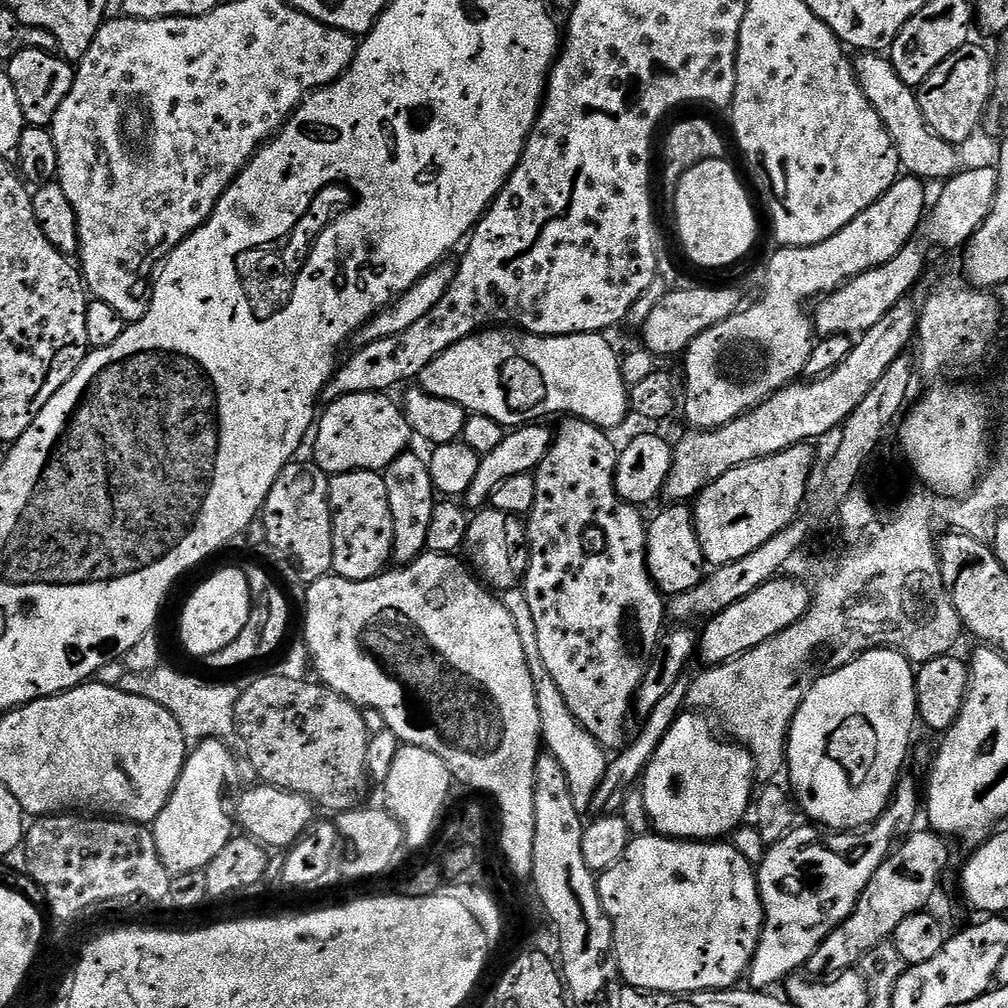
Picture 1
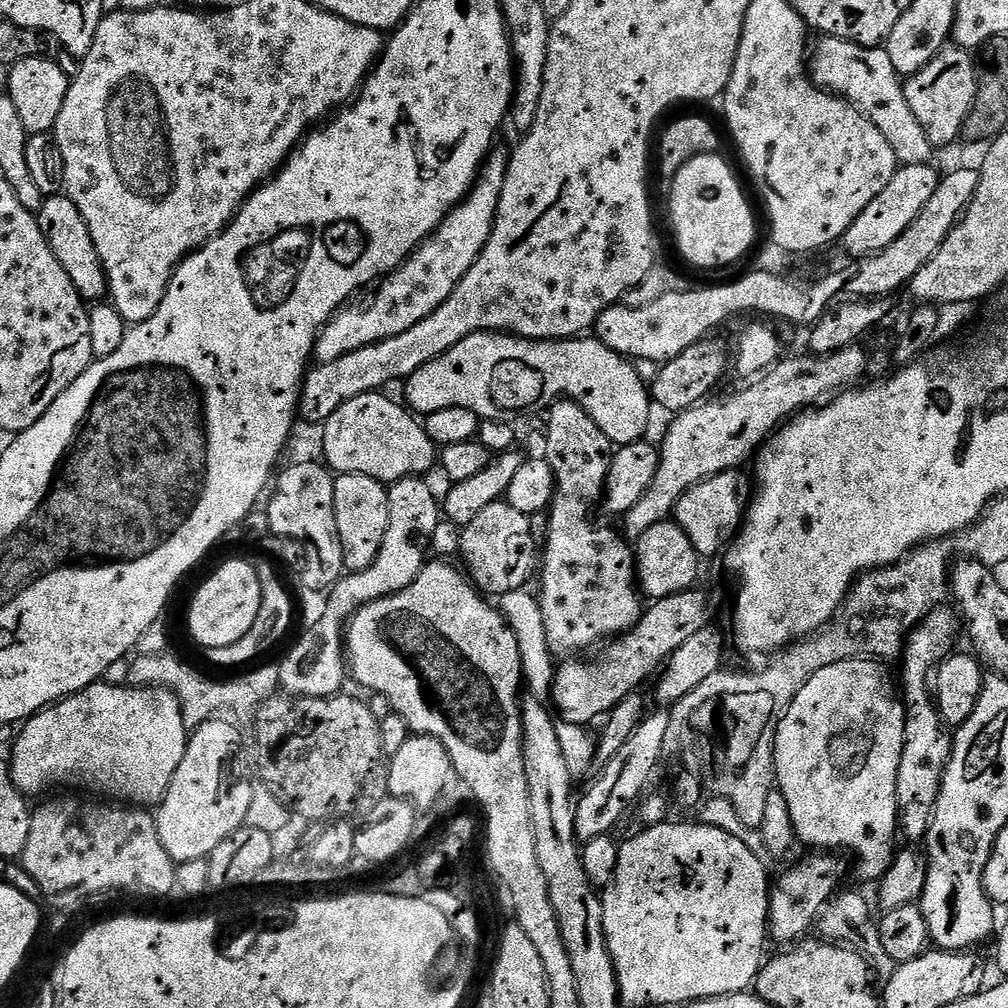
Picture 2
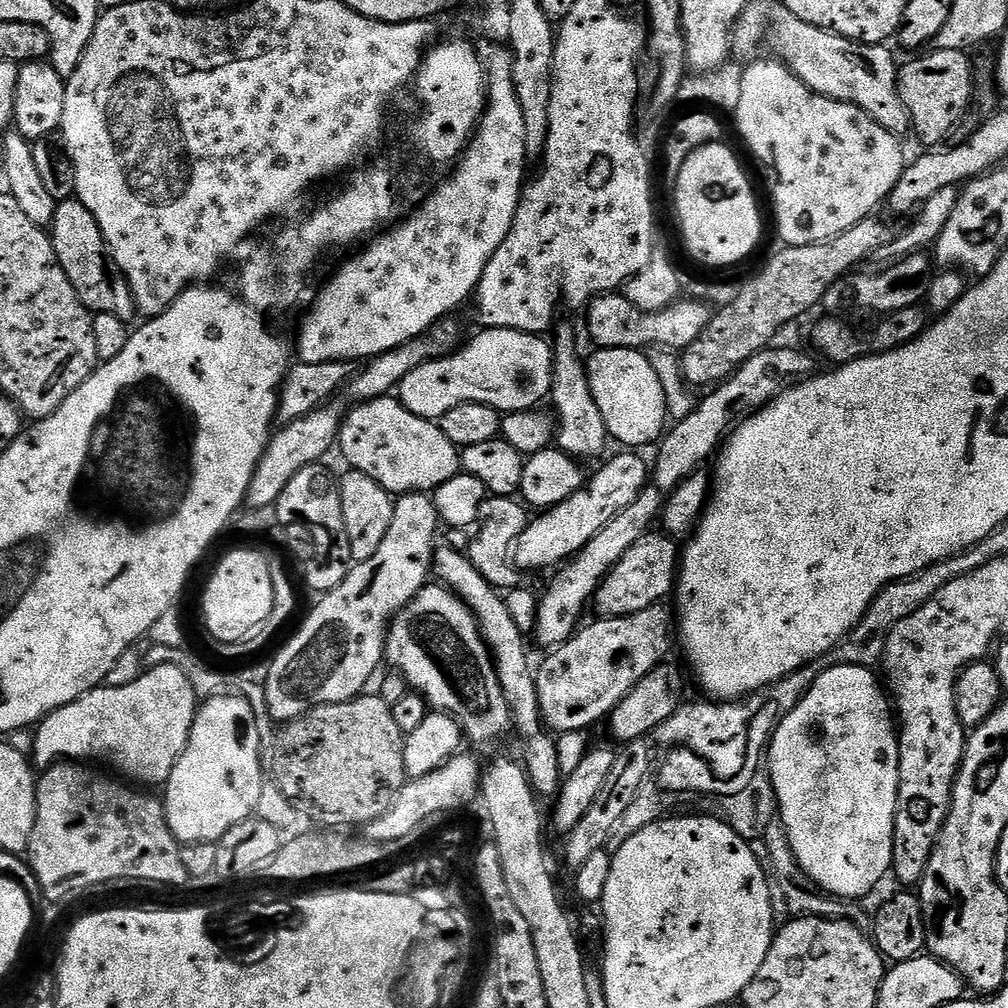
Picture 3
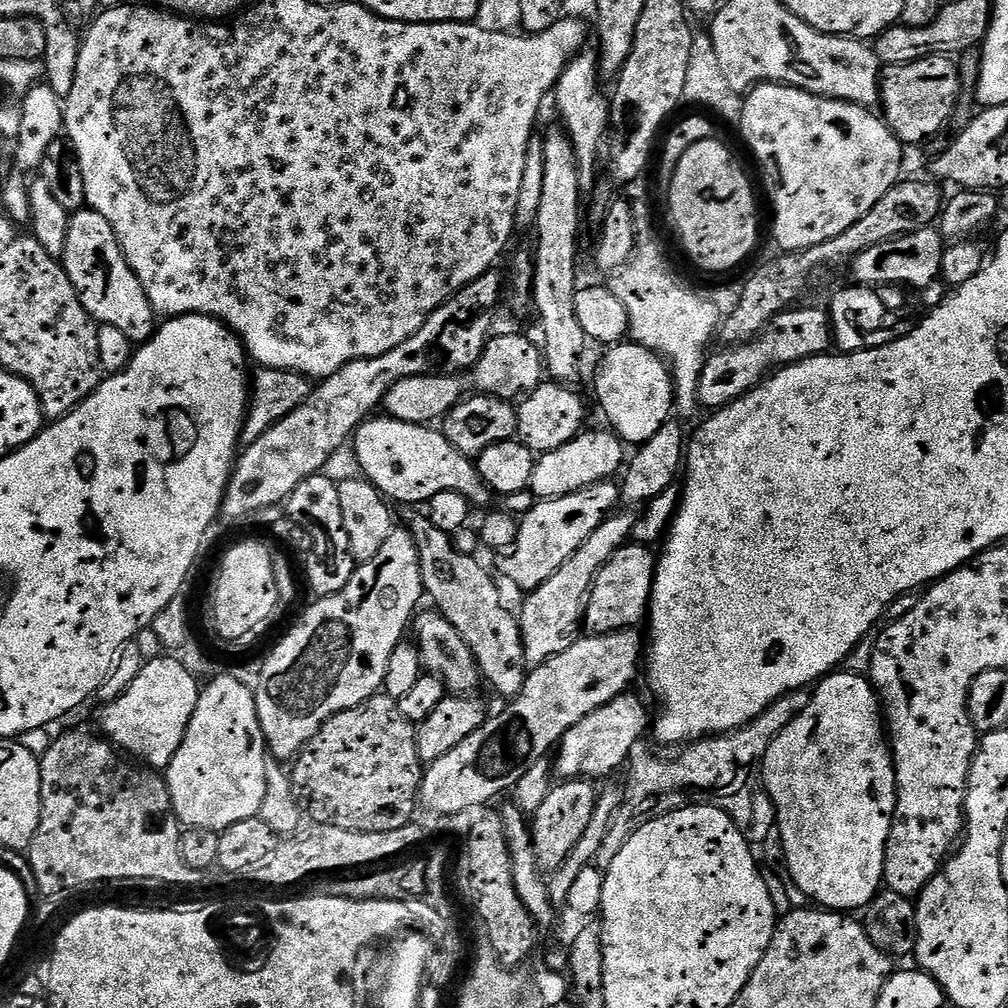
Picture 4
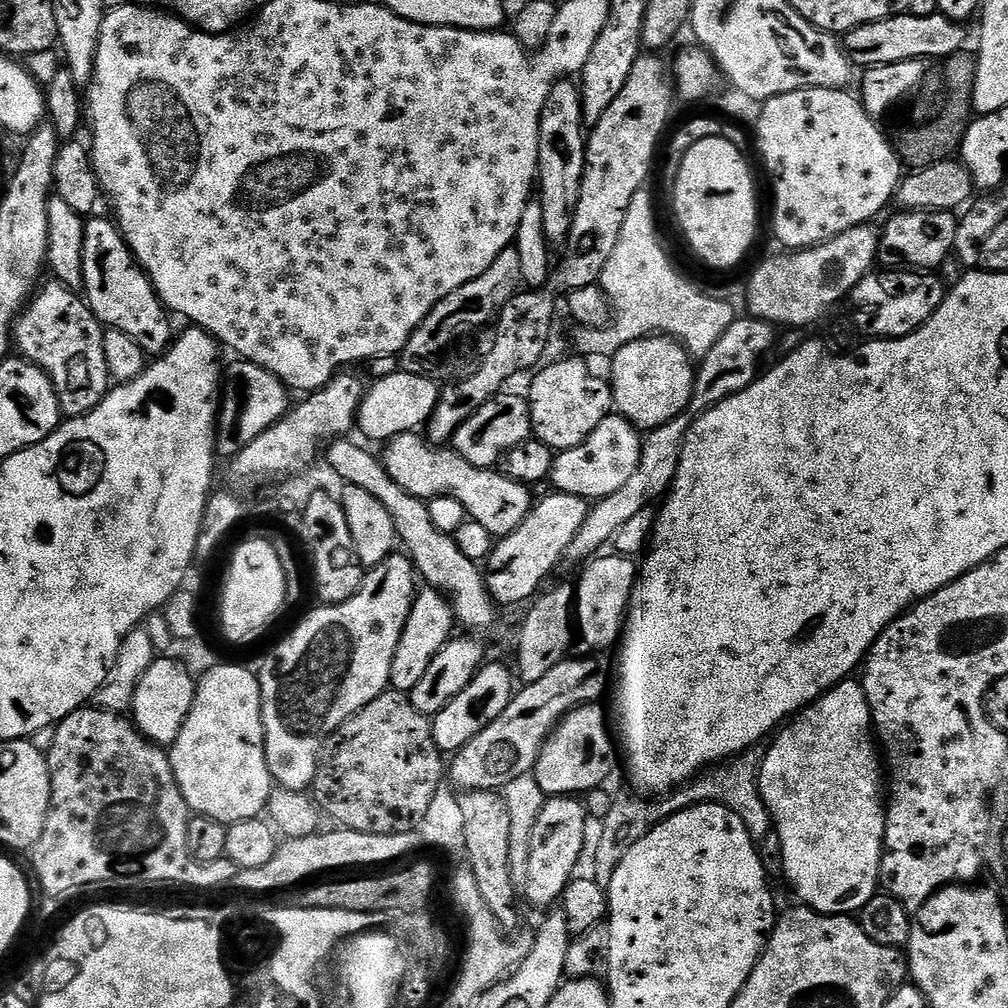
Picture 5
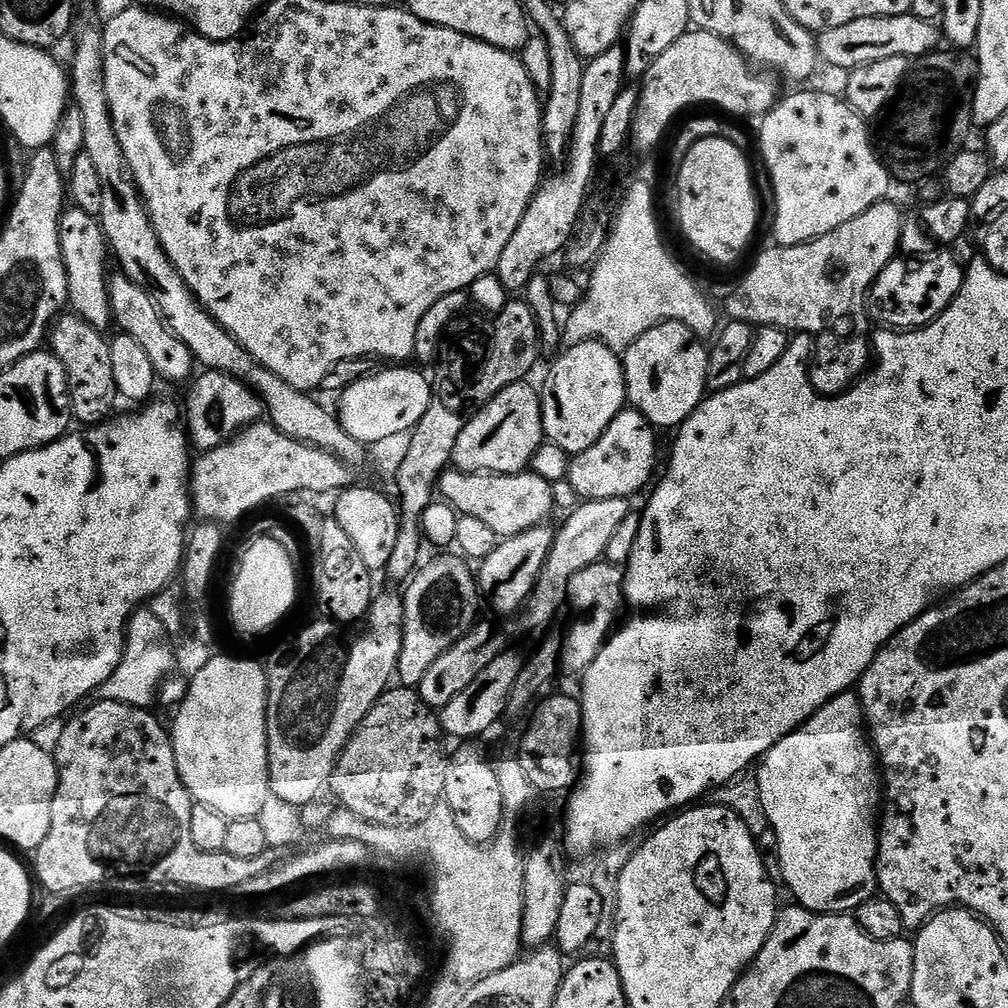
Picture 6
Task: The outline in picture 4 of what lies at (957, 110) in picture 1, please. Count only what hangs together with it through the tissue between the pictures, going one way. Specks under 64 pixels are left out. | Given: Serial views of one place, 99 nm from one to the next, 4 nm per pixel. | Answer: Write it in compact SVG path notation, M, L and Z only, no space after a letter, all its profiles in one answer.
M951 55L927 56L914 62L905 64L889 64L883 69L880 78L880 102L879 107L884 108L882 119L888 125L888 129L899 138L901 144L924 144L935 141L941 135L940 132L956 114L956 105L960 103L960 69L957 61Z

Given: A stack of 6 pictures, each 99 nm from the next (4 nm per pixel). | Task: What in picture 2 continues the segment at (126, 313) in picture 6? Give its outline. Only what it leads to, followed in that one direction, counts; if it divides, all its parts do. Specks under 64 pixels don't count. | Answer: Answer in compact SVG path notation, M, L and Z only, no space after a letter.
M66 194L47 197L36 213L36 221L48 240L50 250L54 250L54 258L62 262L62 270L66 270L70 282L74 282L74 290L78 290L78 294L86 302L103 301L108 296L108 279L98 258L94 238L90 238L90 230L78 206L74 206L74 202Z

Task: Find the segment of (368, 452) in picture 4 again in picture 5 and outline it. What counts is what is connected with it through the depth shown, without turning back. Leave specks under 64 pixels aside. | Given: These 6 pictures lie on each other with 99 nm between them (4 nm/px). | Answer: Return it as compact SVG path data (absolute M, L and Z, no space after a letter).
M404 432L394 436L383 445L382 463L386 474L410 494L425 502L449 496L462 502L467 519L486 526L494 538L509 536L526 518L532 509L534 496L531 496L529 485L519 484L505 476L503 471L492 468L479 468L448 446L433 446L423 435L416 432Z

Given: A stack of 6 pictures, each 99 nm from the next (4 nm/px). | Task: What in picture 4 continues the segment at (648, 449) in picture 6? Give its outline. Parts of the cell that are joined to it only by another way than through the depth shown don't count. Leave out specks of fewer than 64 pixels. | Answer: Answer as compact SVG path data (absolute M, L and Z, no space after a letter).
M581 431L580 435L566 442L566 446L558 446L558 450L545 452L537 459L530 489L536 500L553 500L566 494L574 494L586 486L613 479L625 467L626 445L615 432L588 431Z

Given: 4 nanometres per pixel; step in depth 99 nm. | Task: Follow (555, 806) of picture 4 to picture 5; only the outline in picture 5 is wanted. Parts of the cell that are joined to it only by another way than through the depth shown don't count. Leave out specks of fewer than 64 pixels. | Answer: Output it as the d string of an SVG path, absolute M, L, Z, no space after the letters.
M554 796L545 799L534 830L530 833L530 854L526 858L526 874L522 877L522 892L539 910L547 910L561 903L569 882L577 875L576 863L588 840L588 812L575 796Z

